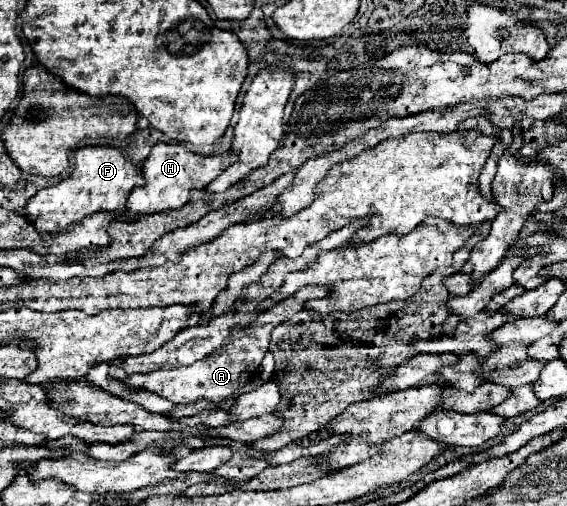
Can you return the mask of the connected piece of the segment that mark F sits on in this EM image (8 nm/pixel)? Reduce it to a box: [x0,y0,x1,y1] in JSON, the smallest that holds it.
[25,145,145,233]

